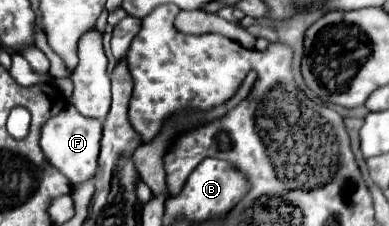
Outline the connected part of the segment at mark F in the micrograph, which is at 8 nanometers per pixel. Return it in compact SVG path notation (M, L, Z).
M67 106L57 116L49 118L49 122L45 122L45 126L41 128L43 154L59 172L63 172L71 180L73 186L85 182L95 174L97 158L99 158L99 140L101 140L99 120L81 116L73 106Z

